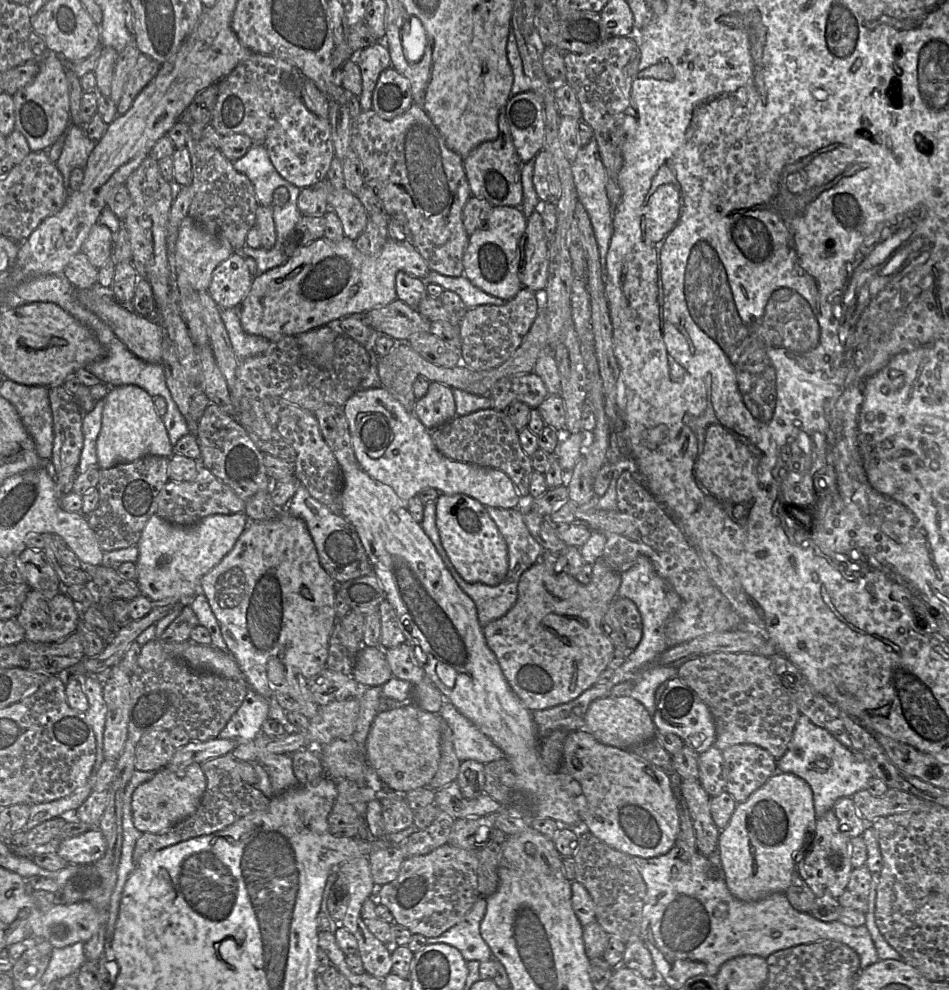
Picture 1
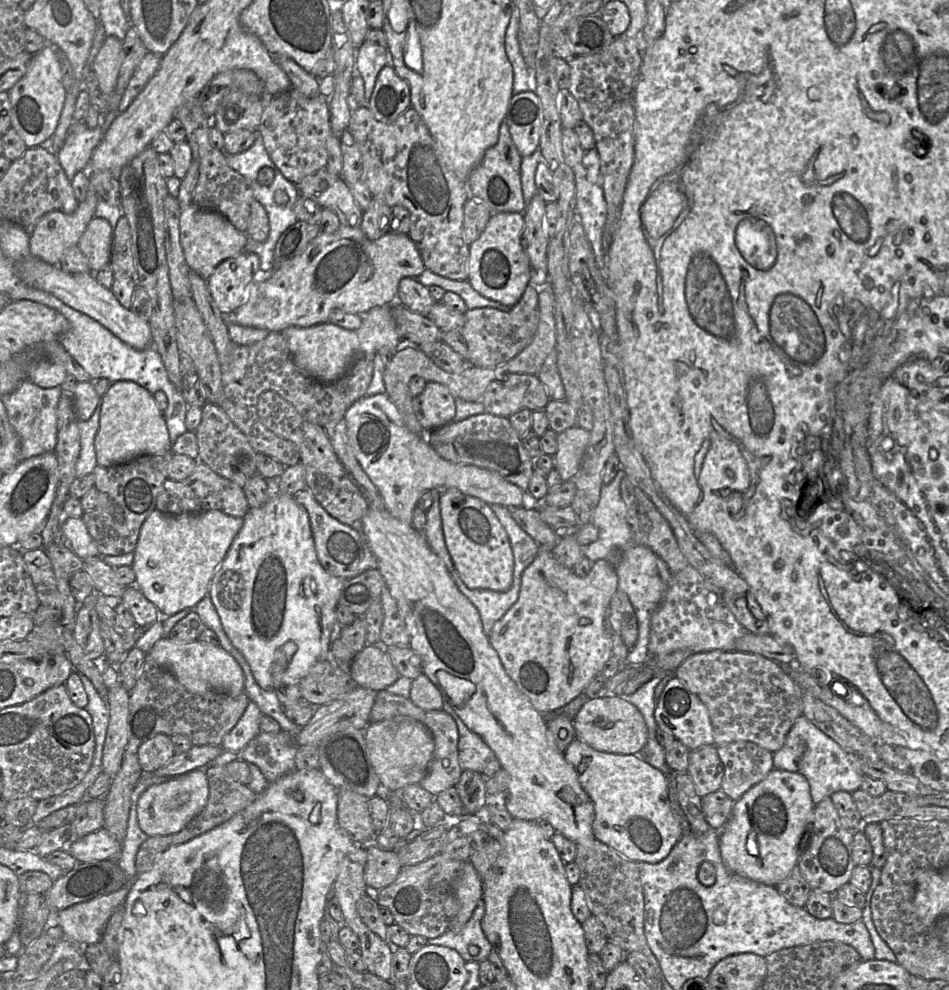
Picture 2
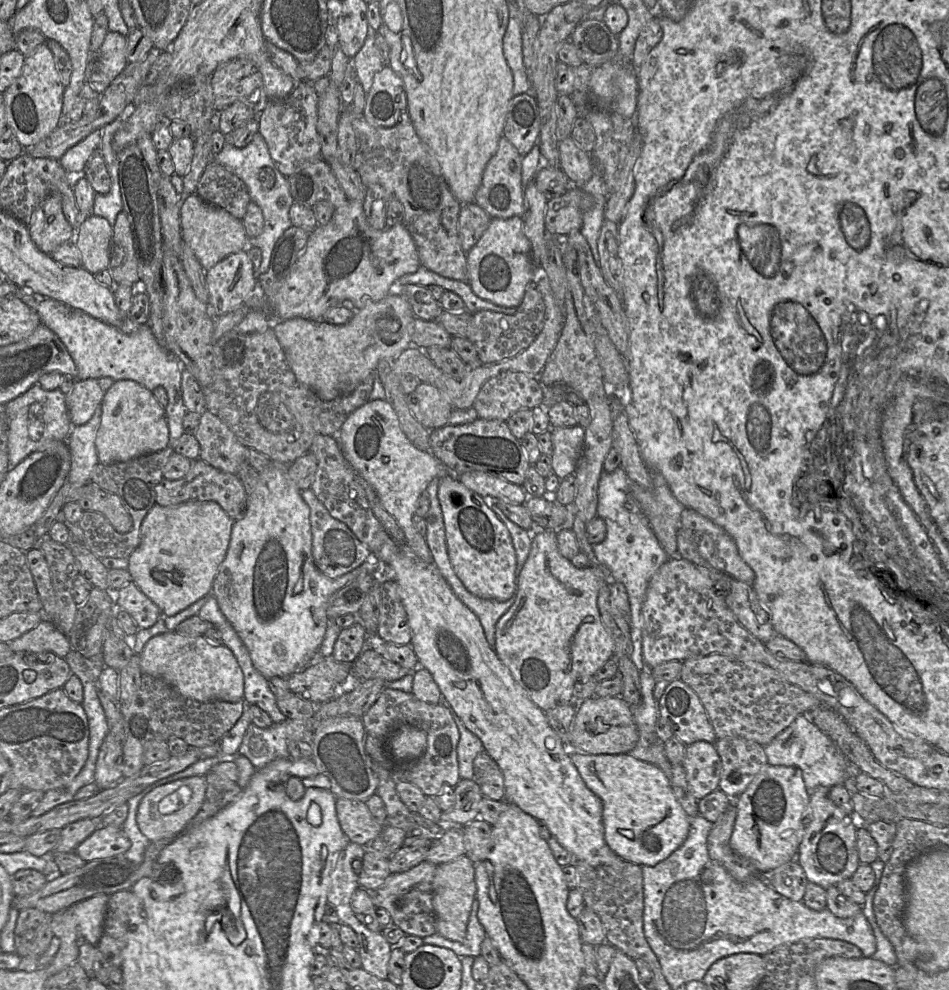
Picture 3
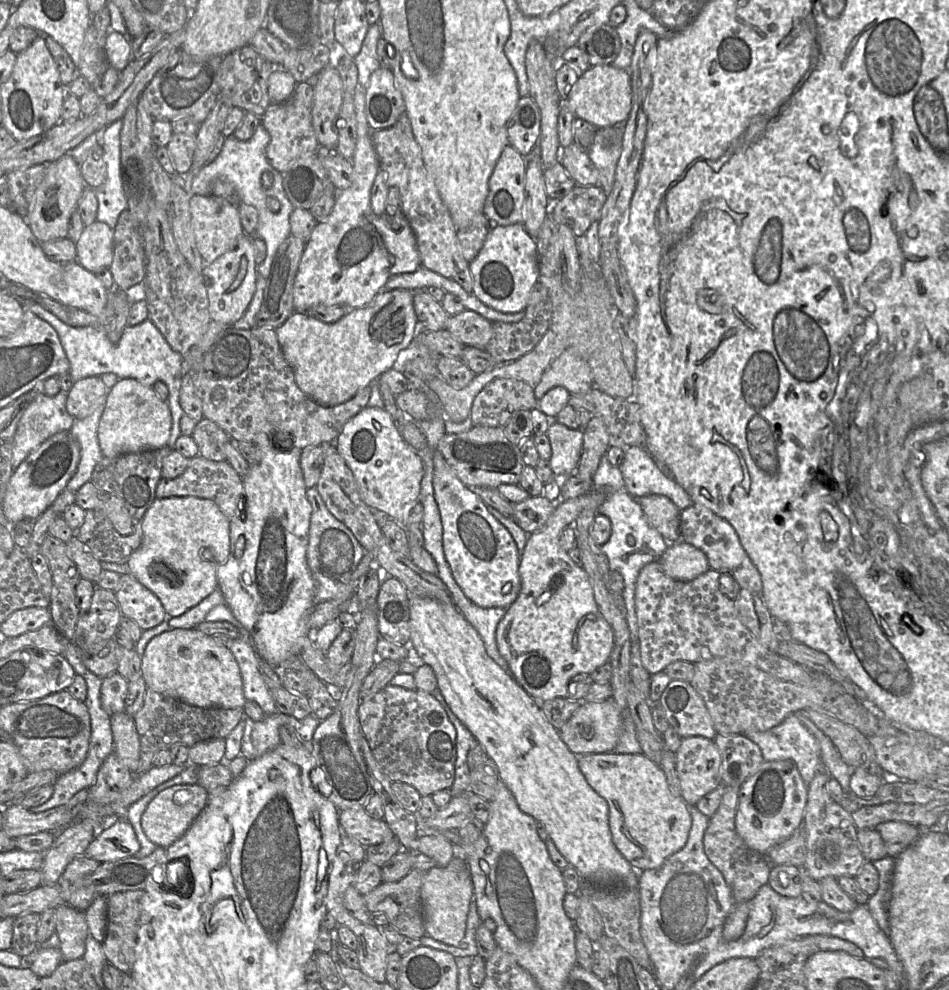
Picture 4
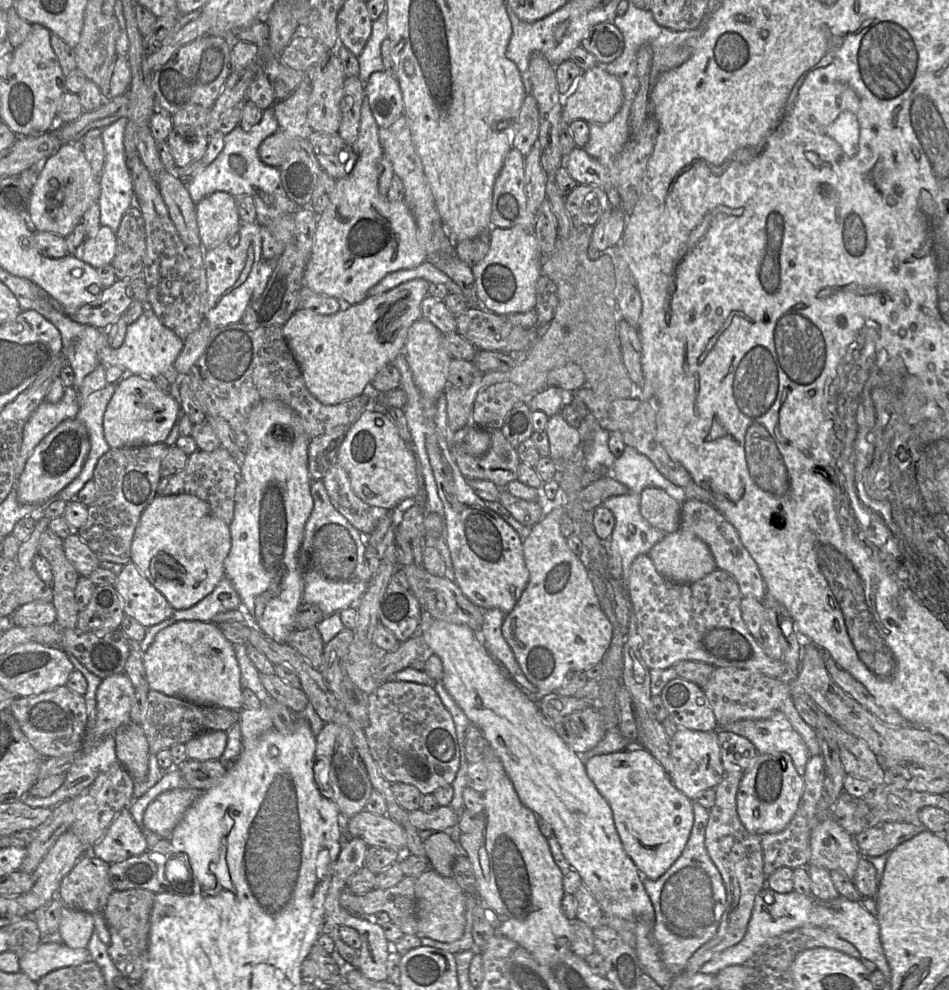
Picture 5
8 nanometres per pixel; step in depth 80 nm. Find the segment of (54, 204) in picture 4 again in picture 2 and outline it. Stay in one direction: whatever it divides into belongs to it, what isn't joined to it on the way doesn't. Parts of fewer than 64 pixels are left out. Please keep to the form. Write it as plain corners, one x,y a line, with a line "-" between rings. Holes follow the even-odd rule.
90,185
86,198
71,214
54,210
43,215
30,234
29,247
33,256
58,265
65,251
77,245
89,221
95,217
99,197

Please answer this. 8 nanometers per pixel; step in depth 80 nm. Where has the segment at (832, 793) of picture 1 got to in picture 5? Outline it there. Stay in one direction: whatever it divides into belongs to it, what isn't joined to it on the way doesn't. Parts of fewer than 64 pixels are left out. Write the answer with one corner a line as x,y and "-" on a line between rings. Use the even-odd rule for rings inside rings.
781,711
764,720
733,722
725,730
747,738
758,754
787,753
798,774
805,774
806,764
811,757
809,749

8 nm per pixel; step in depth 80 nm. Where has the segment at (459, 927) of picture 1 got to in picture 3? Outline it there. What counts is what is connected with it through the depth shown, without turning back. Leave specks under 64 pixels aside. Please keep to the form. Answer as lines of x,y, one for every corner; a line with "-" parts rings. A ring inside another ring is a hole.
477,898
472,904
468,920
466,936
463,941
456,942
446,939
439,934
422,938
424,944
430,944
452,950
459,958
470,956
476,958
481,955
481,944
487,934
478,920
479,903

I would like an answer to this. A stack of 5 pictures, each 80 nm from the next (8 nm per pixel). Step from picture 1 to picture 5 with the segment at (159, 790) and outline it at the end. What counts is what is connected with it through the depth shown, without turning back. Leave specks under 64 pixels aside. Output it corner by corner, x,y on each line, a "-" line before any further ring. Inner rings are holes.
177,788
160,794
146,808
143,815
144,826
162,839
169,838
186,810
201,793
198,789

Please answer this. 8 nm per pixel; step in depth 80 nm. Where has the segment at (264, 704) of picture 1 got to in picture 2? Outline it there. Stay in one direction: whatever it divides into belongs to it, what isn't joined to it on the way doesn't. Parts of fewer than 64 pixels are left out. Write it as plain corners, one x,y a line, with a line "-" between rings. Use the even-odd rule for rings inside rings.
249,701
235,726
224,735
220,744
222,749
235,753
243,749
259,732
261,732
261,715
262,712
259,707
253,701

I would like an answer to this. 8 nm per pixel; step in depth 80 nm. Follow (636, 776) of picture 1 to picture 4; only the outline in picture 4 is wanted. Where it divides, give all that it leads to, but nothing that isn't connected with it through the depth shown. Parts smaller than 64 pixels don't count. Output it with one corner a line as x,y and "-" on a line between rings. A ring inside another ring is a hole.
605,752
577,755
589,785
609,805
609,826
619,852
636,870
659,868
688,840
692,817
681,796
671,791
661,767
641,754

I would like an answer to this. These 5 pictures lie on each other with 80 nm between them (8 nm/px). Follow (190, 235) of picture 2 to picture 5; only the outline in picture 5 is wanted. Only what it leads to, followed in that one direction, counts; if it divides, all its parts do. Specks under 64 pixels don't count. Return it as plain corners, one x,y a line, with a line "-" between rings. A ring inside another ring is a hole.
214,192
196,205
196,219
202,248
218,247
238,233
241,222
235,197
226,192

